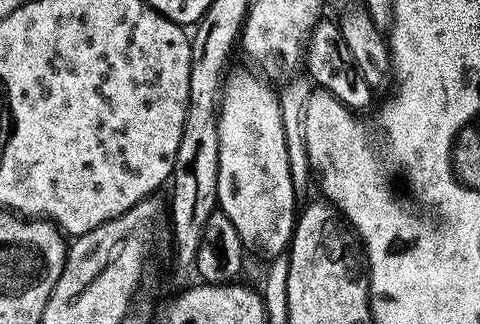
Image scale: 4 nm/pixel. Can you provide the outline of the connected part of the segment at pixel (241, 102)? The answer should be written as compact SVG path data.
M255 74L226 75L222 84L222 97L218 104L217 126L217 180L218 209L237 228L248 255L270 260L284 255L295 233L297 201L293 180L290 179L289 152L286 151L285 125L278 93L270 90Z

